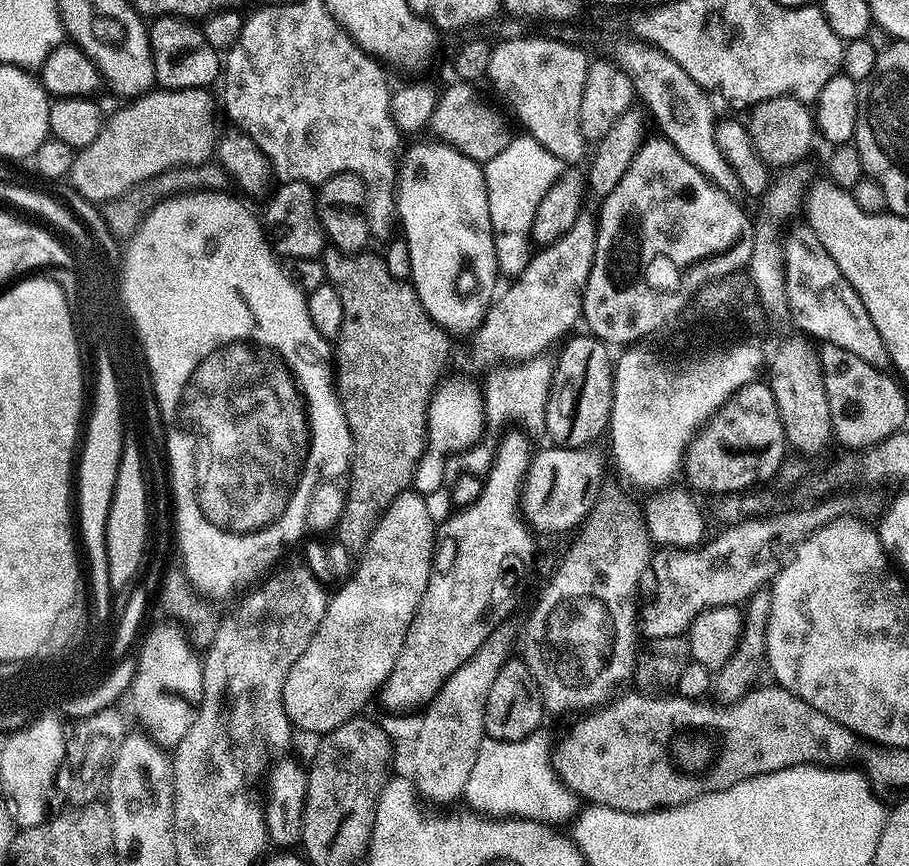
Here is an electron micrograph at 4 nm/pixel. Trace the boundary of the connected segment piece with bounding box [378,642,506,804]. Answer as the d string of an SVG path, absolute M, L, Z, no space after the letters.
M486 643L476 651L469 662L464 663L447 679L431 703L421 712L396 712L379 717L380 729L393 745L414 744L414 783L417 791L429 801L434 800L433 803L450 802L463 797L466 783L474 768L474 761L478 756L478 748L486 739L486 702L489 700L490 689L498 676L498 670L506 659L501 648L494 644Z

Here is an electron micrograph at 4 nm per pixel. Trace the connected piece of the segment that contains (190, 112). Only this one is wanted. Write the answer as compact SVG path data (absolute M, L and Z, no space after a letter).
M160 88L145 92L144 95L135 97L125 108L120 108L116 113L109 115L102 126L102 134L98 134L98 138L94 138L94 142L90 142L90 146L79 149L76 152L76 157L72 163L72 170L70 173L71 187L76 189L78 194L84 196L86 200L93 202L107 202L109 200L116 200L122 194L126 194L132 188L136 188L139 184L145 184L150 178L154 178L163 172L169 172L171 168L187 168L197 164L203 164L213 159L216 151L216 141L218 139L218 127L216 128L216 108L218 112L218 104L212 101L211 91L208 88Z

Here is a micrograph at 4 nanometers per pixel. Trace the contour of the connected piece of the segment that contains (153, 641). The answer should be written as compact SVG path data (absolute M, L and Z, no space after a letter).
M179 623L156 624L148 633L143 633L138 648L140 654L136 659L136 673L130 689L132 696L132 708L140 719L143 729L166 750L175 749L176 745L186 738L186 730L194 726L194 718L198 718L198 710L202 706L202 674L204 673L204 662L201 653L194 647L187 632Z

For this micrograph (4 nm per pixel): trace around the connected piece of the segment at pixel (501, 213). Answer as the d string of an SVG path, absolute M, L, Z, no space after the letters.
M527 134L512 138L500 154L490 158L483 165L486 182L486 198L490 206L490 226L494 234L494 250L496 251L496 267L501 273L509 272L509 277L520 275L530 259L530 237L534 210L538 210L538 202L546 198L550 186L559 179L562 161L554 158L546 146L533 140Z

